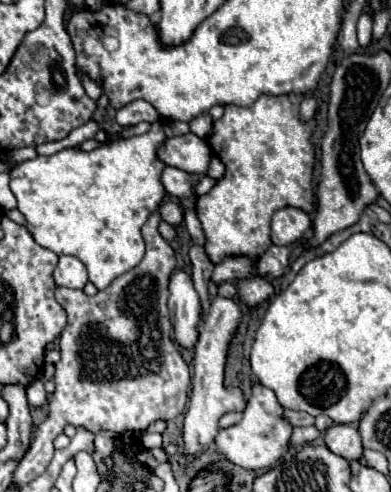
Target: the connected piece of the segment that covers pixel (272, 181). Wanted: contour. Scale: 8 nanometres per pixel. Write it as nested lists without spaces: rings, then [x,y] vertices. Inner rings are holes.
[[[260,96],[252,106],[224,106],[224,116],[214,122],[214,130],[208,136],[208,144],[226,166],[226,174],[214,184],[206,196],[196,198],[196,214],[202,222],[206,236],[206,254],[214,264],[228,256],[252,256],[256,262],[270,246],[270,218],[280,208],[300,208],[306,214],[316,210],[312,174],[314,174],[314,146],[310,142],[316,128],[316,118],[304,122],[300,118],[300,106],[292,104],[288,96]]]

